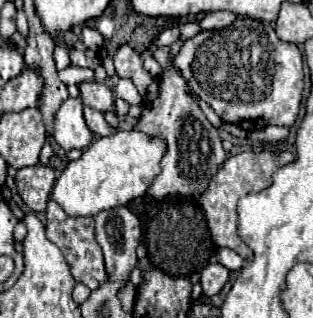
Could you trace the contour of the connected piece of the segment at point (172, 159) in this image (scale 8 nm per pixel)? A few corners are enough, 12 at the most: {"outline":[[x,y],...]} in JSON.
{"outline":[[170,46],[134,130],[166,142],[148,196],[202,196],[226,160]]}

